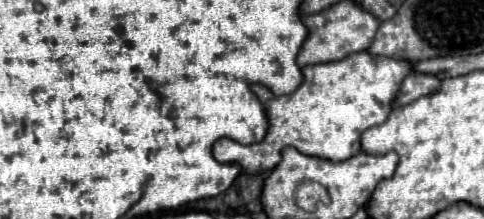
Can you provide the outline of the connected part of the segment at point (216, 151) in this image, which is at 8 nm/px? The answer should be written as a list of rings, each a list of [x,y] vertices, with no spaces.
[[[361,51],[335,63],[303,67],[303,83],[289,95],[277,97],[263,85],[251,85],[269,117],[267,137],[253,145],[219,139],[213,145],[213,155],[221,163],[239,163],[245,173],[271,171],[281,161],[281,151],[285,147],[295,147],[305,155],[325,157],[329,161],[345,161],[361,151],[363,131],[381,125],[389,117],[403,79],[413,71],[413,61]]]

